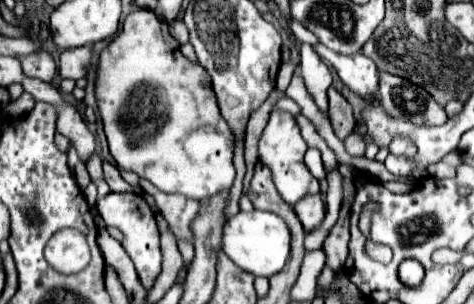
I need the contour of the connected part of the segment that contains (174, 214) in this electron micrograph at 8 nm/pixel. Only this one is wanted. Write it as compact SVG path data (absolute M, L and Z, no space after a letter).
M140 180L140 188L154 196L158 210L166 218L176 240L194 242L192 222L198 216L202 204L198 200L190 200L190 198L180 196L180 194L166 194L166 192L158 190L154 184L150 184L148 180Z

